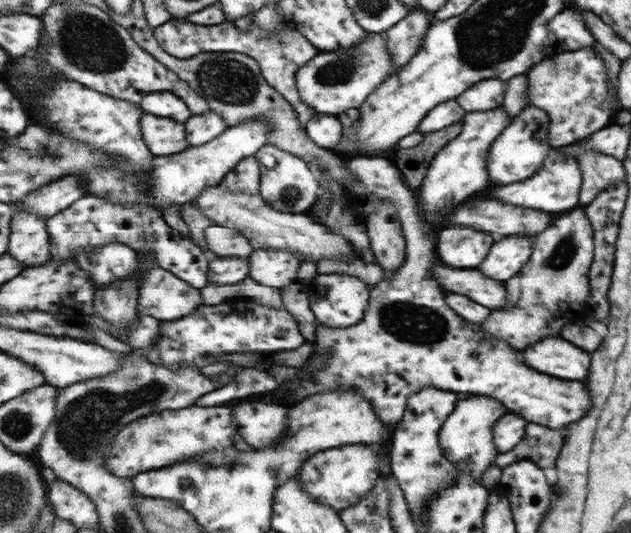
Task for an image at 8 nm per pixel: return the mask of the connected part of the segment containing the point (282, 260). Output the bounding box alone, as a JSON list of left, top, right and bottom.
[249,250,301,288]

